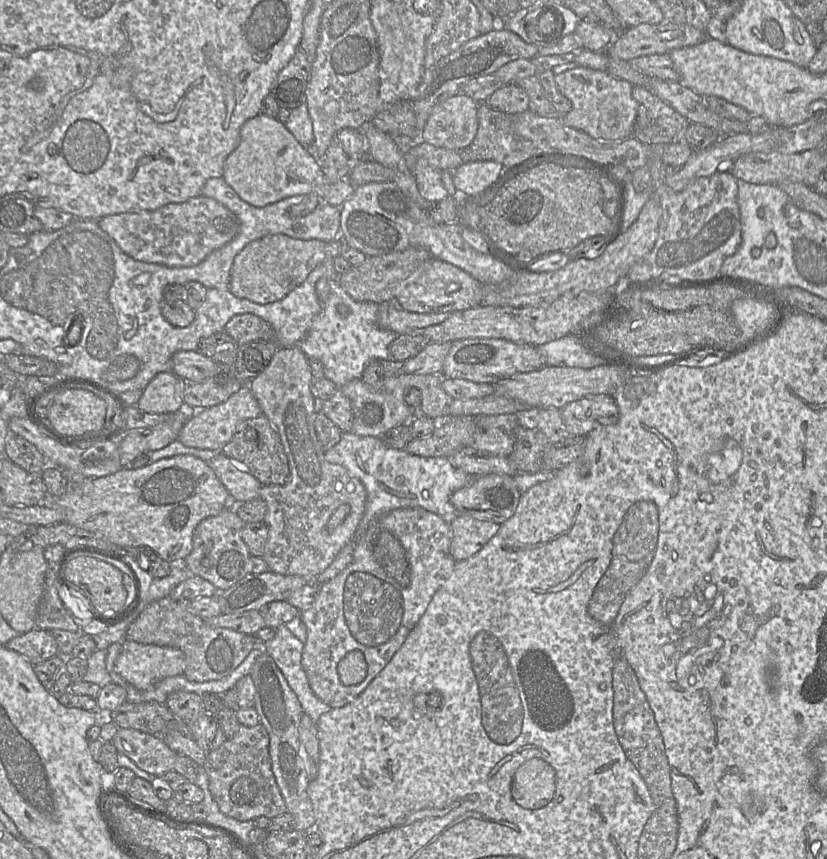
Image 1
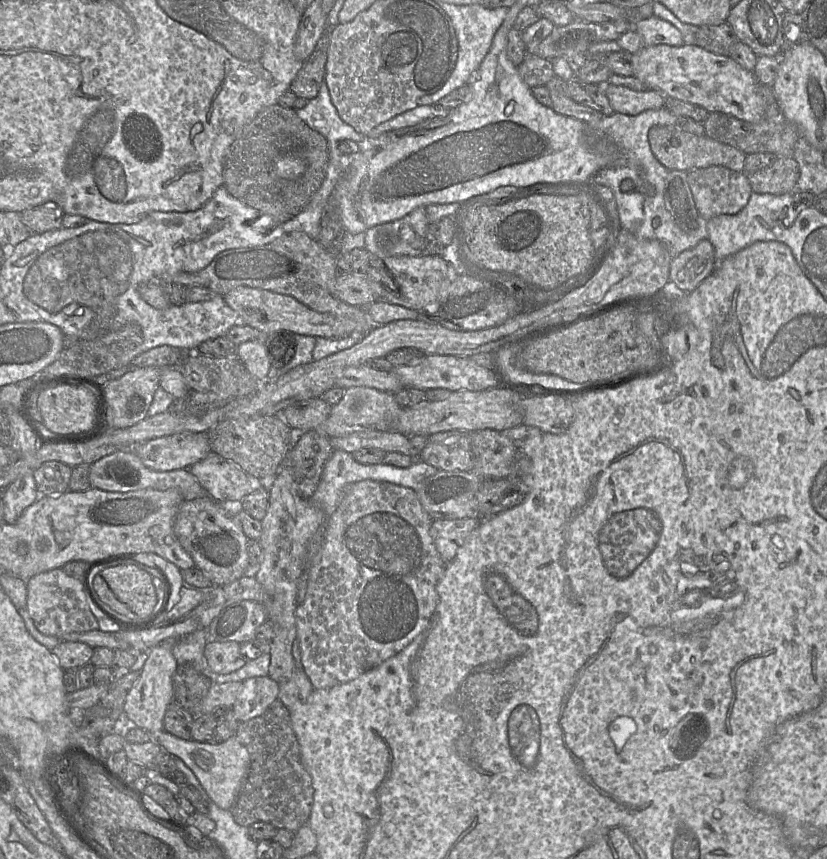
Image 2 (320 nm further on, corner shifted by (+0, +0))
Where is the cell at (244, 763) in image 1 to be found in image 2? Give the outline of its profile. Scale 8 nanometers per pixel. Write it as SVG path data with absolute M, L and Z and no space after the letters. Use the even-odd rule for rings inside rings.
M277 698L263 714L242 722L234 735L245 746L250 757L246 780L230 809L234 821L243 827L249 827L256 822L267 822L276 829L284 828L296 833L309 820L314 788L312 777L301 761L300 747L291 724L288 708Z

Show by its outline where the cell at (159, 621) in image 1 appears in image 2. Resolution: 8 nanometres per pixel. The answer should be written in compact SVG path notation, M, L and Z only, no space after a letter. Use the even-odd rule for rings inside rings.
M208 641L204 657L209 668L218 674L228 674L243 667L247 659L240 652L240 643L235 641Z

